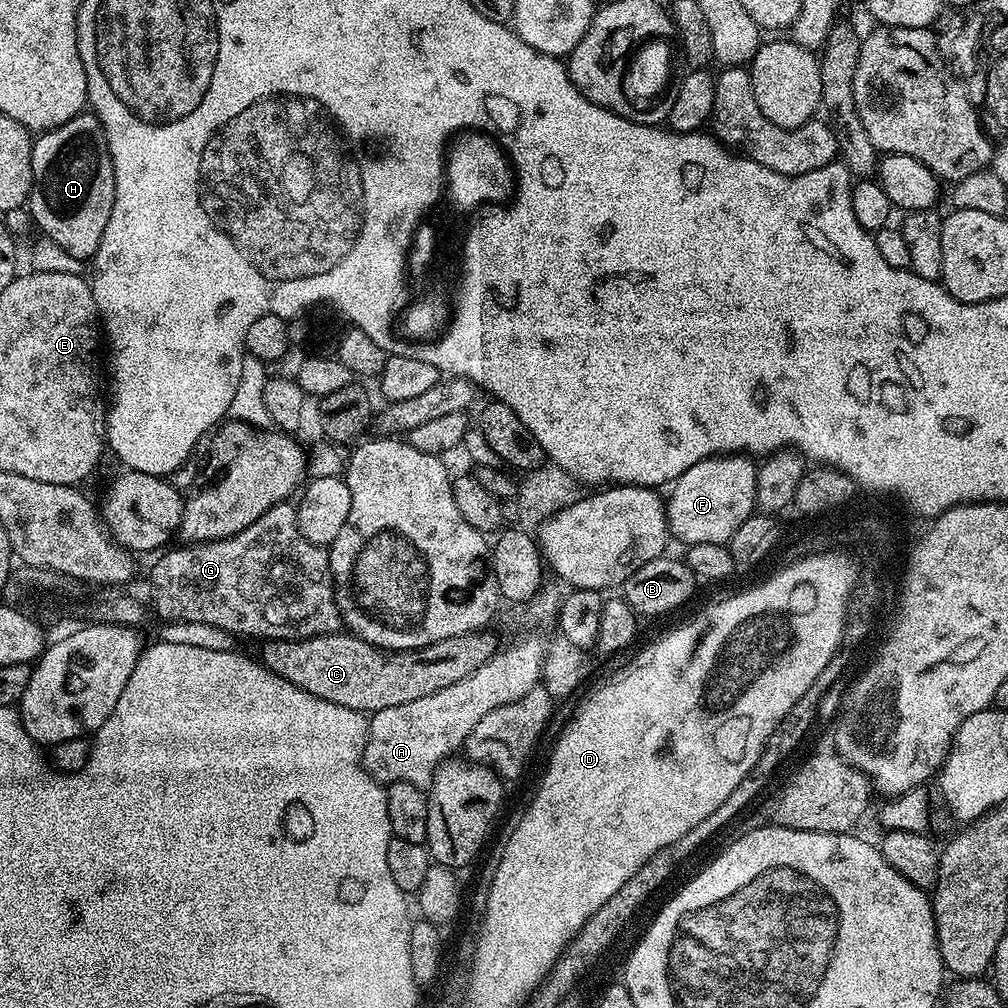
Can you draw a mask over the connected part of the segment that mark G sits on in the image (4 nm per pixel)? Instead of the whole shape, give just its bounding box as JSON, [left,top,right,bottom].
[148,502,342,640]

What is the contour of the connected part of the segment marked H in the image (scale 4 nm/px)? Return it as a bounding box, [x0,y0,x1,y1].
[26,110,114,262]

